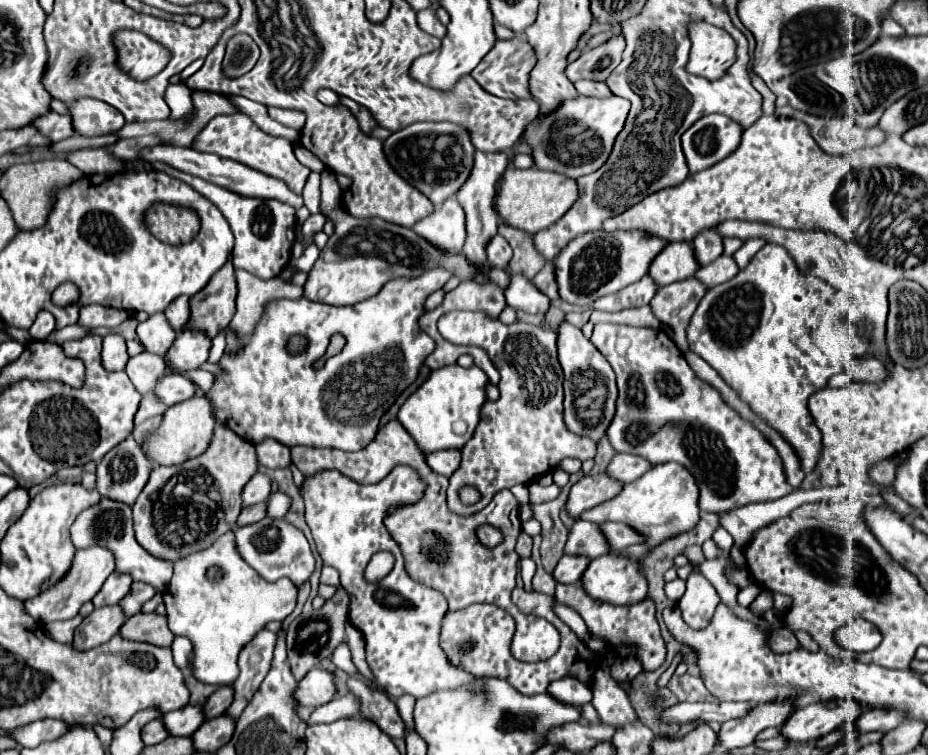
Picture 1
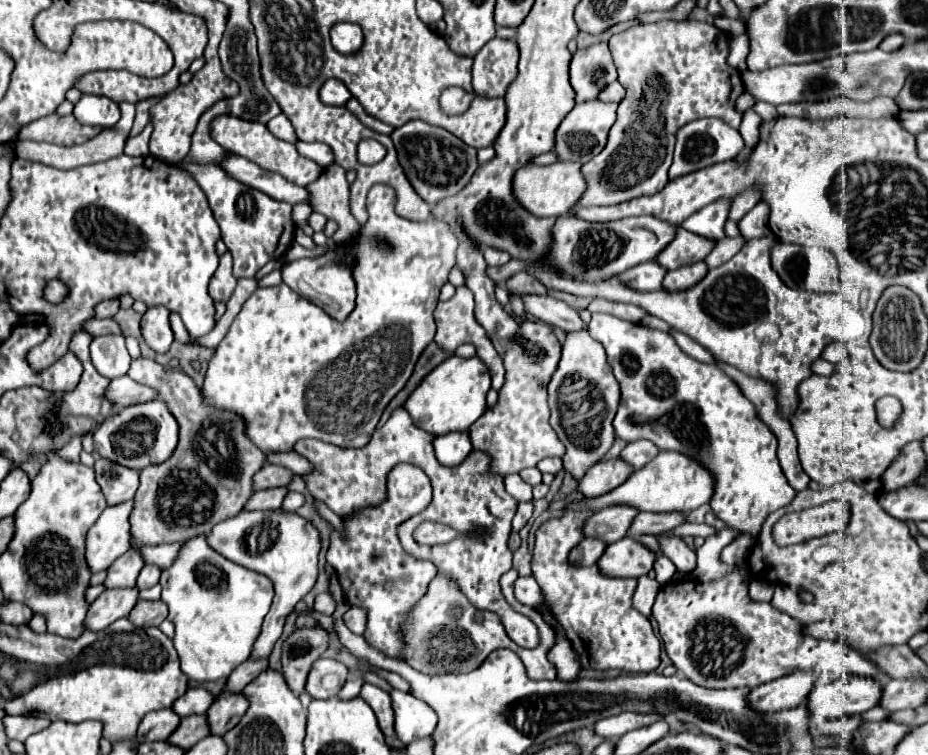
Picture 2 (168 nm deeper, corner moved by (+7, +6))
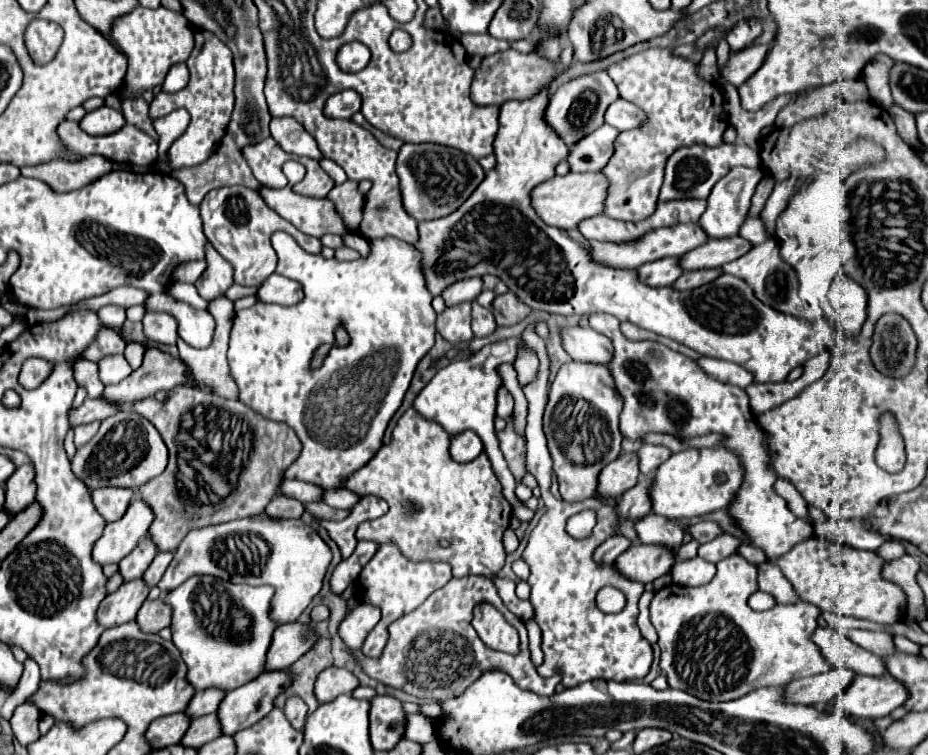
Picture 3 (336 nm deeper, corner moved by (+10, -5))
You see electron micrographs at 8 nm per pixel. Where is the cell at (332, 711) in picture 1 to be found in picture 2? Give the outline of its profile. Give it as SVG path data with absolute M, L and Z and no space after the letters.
M353 677L353 681L347 681L347 683L343 685L343 689L339 691L337 697L341 697L341 699L349 699L349 701L351 701L353 697L359 695L361 685L363 685L363 679L361 679L361 677Z

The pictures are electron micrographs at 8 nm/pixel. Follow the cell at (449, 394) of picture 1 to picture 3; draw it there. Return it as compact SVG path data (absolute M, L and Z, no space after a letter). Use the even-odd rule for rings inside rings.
M506 338L494 344L484 346L482 350L478 350L476 354L472 354L466 360L452 360L448 366L440 368L436 372L436 376L422 388L422 392L416 396L414 400L414 408L428 420L438 422L440 426L444 426L444 430L450 436L456 436L464 430L474 430L486 446L486 454L492 462L492 468L498 476L498 480L504 486L504 496L506 500L512 504L514 514L520 518L520 521L531 521L535 511L522 506L522 502L516 498L514 488L516 488L516 480L502 456L500 450L500 440L494 432L494 416L496 416L496 394L498 388L502 386L502 376L498 374L498 366L500 364L514 364L516 356L518 356L518 346L522 344L520 338ZM526 508L526 512L522 514L520 510Z

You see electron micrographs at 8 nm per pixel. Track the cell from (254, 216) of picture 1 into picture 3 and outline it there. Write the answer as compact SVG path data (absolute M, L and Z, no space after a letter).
M224 186L212 190L200 204L200 216L204 220L206 238L234 266L234 282L242 286L260 286L270 274L274 274L276 252L270 244L270 236L276 230L292 234L300 242L300 246L310 254L322 252L320 238L298 232L298 228L294 228L290 222L282 220L272 208L268 208L256 190L250 190L246 186Z

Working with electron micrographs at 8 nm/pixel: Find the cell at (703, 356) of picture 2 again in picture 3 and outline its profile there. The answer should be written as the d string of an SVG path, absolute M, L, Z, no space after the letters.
M700 358L698 364L702 366L704 372L708 370L710 376L714 374L714 378L718 378L722 382L730 382L738 388L746 388L754 382L752 372L748 372L746 368L742 368L734 362L724 362L724 360L716 360L716 358Z

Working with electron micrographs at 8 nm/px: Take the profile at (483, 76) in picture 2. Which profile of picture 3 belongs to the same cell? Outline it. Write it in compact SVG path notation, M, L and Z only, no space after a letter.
M506 50L506 52L496 52L492 56L486 56L480 64L480 68L474 72L474 82L472 82L472 100L474 104L488 106L488 104L504 104L508 100L528 100L530 96L536 96L542 92L548 84L552 84L560 74L564 74L568 66L556 64L550 60L544 60L540 54L522 54L516 50Z

